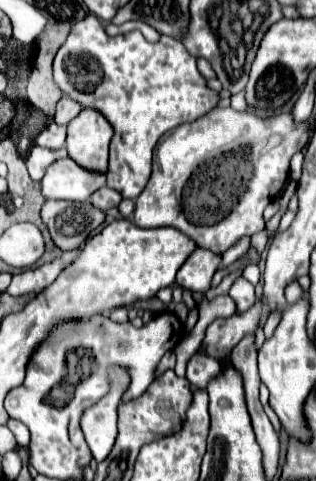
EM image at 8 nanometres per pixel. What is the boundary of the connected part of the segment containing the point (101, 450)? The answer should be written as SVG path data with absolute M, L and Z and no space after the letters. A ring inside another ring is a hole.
M121 366L109 368L109 392L99 402L89 406L81 418L81 430L91 448L91 454L101 462L117 438L117 406L129 388L129 372Z

